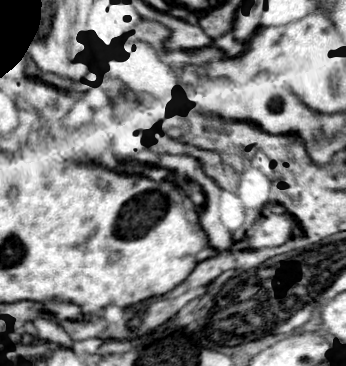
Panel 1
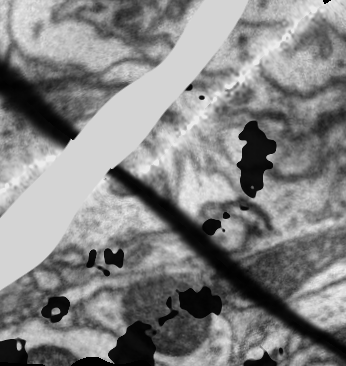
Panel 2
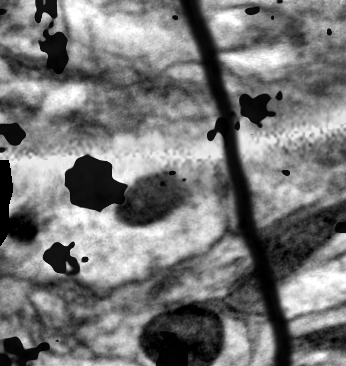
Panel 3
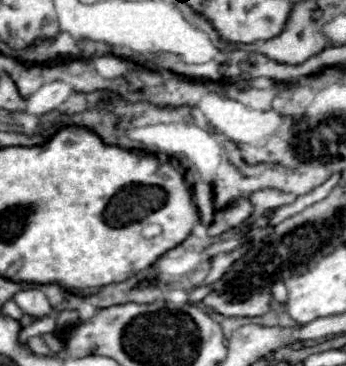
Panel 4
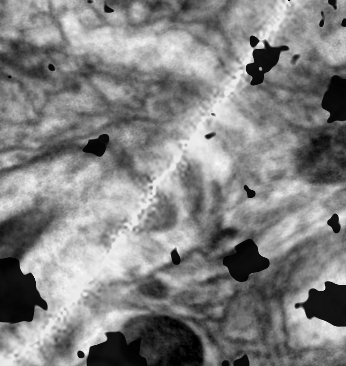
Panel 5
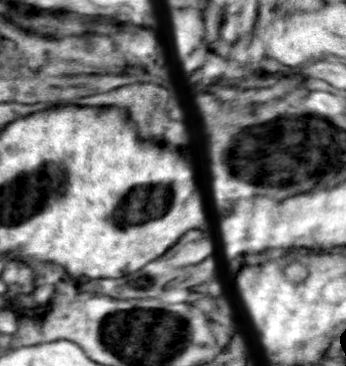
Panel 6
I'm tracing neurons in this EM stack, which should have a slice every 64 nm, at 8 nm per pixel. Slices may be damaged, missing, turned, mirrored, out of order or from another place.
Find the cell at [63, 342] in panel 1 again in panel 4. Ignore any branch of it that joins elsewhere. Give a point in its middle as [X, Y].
[34, 303]

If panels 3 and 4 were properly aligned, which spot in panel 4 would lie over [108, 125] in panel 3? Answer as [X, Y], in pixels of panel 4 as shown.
[97, 124]

